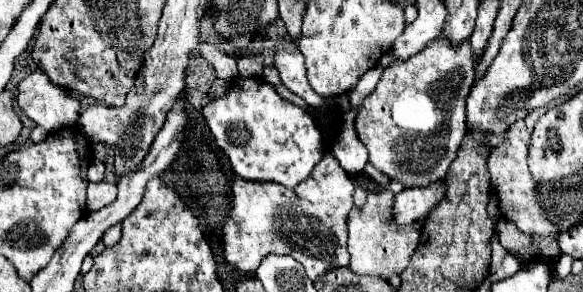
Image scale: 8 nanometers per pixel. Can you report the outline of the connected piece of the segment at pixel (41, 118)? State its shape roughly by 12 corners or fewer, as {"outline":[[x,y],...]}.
{"outline":[[34,70],[18,106],[46,132],[72,128],[80,102]]}

